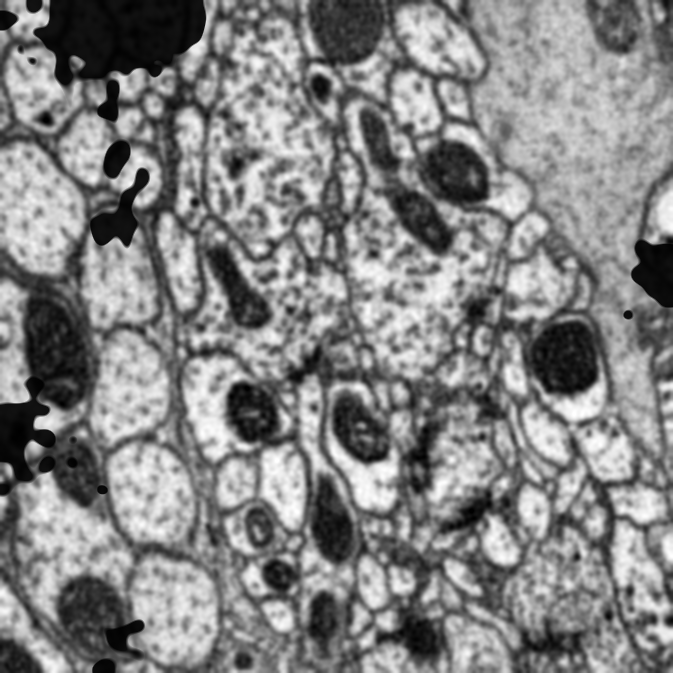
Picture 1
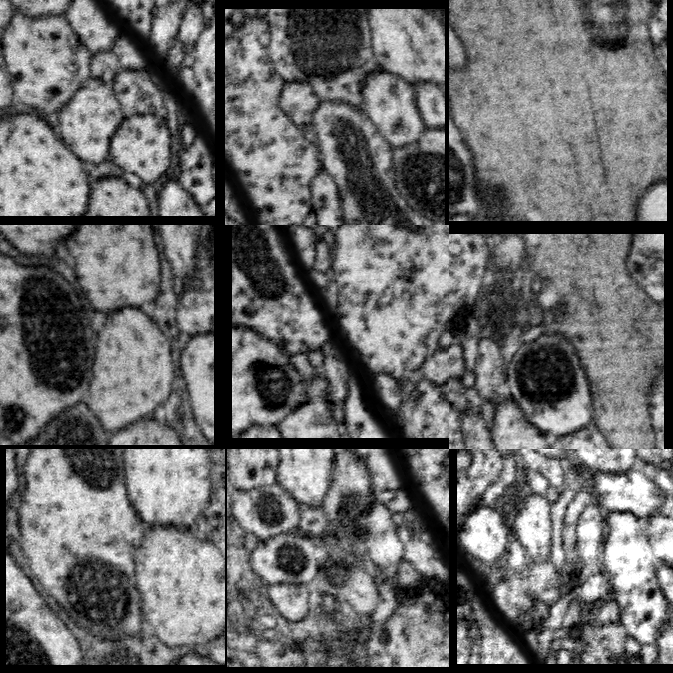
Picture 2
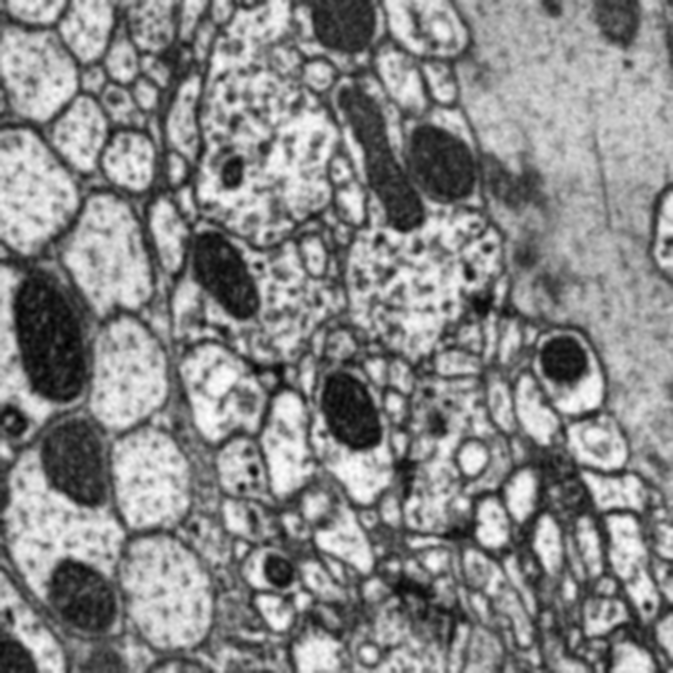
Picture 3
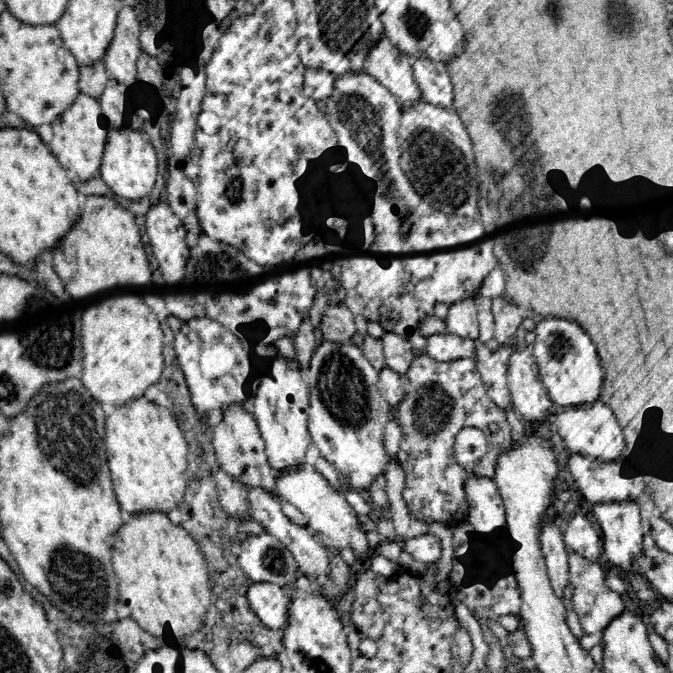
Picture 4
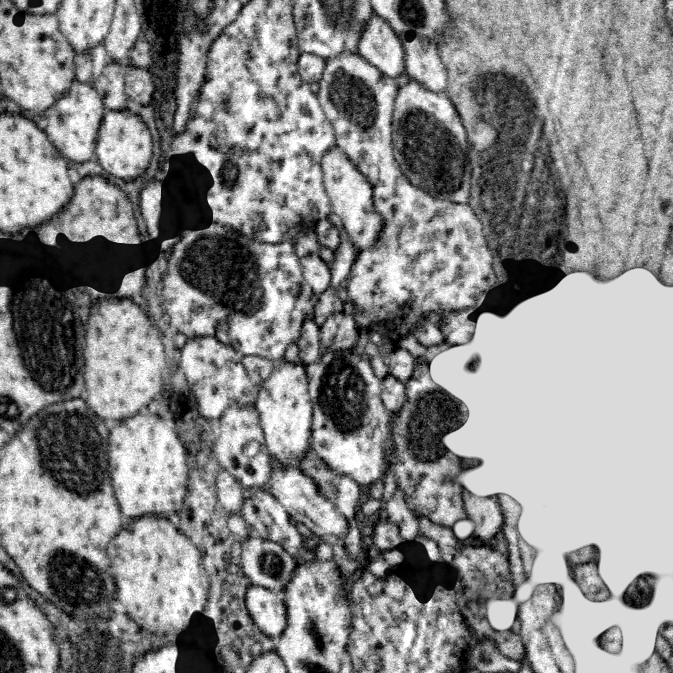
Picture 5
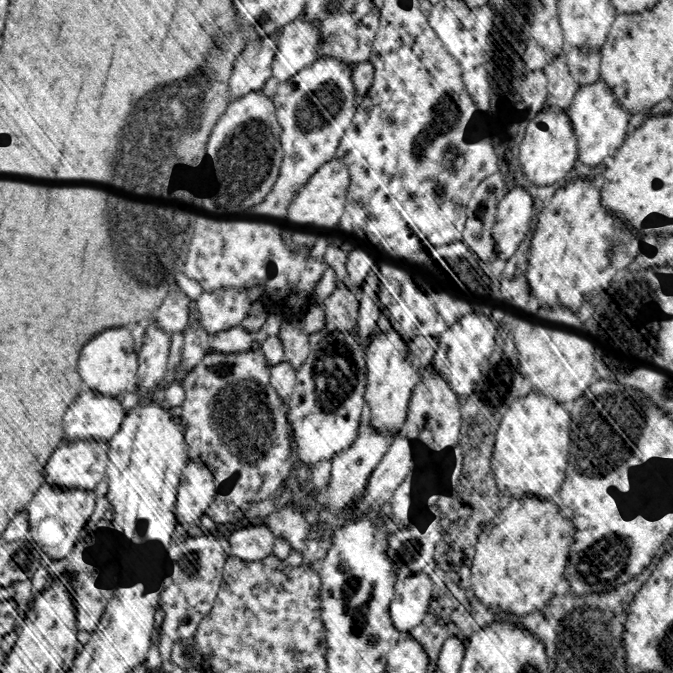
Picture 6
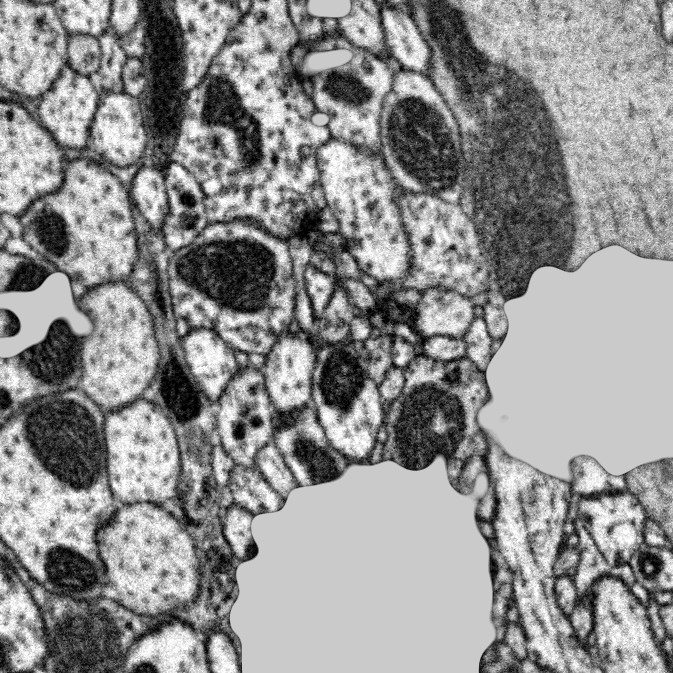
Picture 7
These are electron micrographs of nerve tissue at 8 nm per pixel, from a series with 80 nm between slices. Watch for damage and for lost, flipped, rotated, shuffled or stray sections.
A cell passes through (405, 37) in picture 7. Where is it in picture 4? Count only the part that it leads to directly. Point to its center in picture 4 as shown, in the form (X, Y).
(434, 79)

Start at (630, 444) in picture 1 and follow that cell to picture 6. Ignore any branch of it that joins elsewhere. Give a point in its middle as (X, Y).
(92, 417)

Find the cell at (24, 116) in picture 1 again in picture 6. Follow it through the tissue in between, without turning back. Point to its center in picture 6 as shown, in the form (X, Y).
(638, 60)

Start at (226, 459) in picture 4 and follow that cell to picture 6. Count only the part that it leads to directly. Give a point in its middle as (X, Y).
(432, 426)

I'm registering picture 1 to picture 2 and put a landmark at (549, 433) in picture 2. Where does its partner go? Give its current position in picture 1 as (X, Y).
(567, 418)

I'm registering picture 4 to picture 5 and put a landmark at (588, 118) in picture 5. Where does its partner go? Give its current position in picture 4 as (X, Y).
(591, 132)

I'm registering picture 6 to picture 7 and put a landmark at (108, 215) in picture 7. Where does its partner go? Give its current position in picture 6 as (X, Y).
(560, 229)

